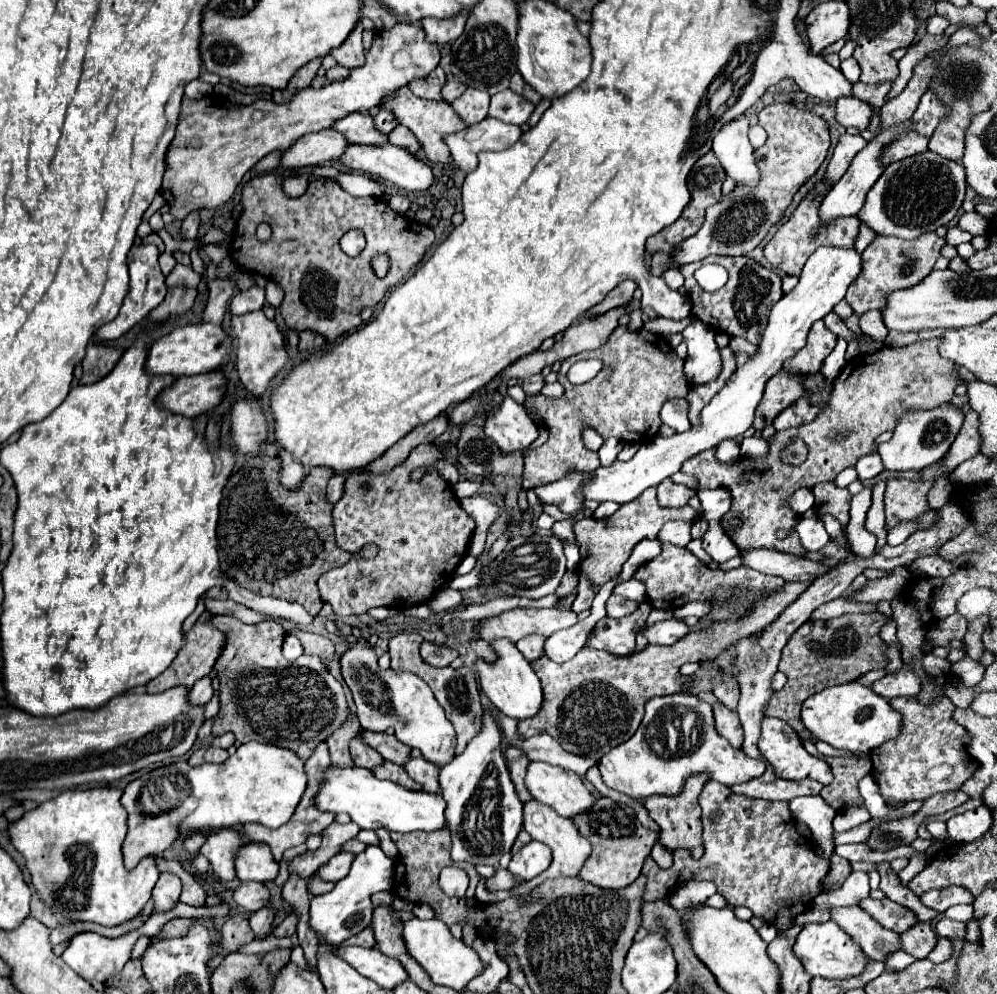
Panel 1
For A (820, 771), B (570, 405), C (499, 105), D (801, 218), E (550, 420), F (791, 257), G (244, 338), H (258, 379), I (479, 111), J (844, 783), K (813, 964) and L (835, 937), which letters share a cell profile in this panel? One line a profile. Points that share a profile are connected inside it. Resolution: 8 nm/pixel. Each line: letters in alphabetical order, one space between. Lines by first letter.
A
B E
C
D F
G H
I
J
K L

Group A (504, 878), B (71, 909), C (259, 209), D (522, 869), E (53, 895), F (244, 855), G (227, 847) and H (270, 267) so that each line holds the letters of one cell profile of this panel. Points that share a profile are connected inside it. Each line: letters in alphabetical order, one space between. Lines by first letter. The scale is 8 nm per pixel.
A
B E
C H
D
F
G

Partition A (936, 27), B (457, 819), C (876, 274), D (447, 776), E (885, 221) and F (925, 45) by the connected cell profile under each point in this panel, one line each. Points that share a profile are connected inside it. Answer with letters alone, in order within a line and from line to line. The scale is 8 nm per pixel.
A
B D
C
E
F

